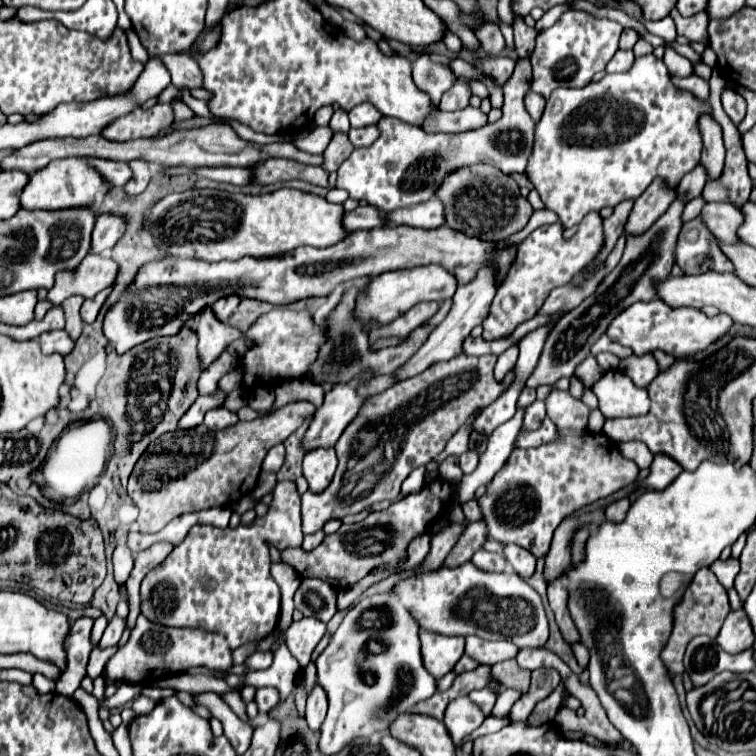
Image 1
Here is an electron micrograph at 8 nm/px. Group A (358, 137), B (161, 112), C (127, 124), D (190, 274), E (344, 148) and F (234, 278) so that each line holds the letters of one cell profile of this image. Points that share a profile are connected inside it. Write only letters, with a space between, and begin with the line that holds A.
A
B C
D F
E

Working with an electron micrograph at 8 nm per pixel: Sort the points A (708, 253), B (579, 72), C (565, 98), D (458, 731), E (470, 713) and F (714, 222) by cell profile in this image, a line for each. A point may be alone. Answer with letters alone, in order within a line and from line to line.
A
B
C
D E
F

